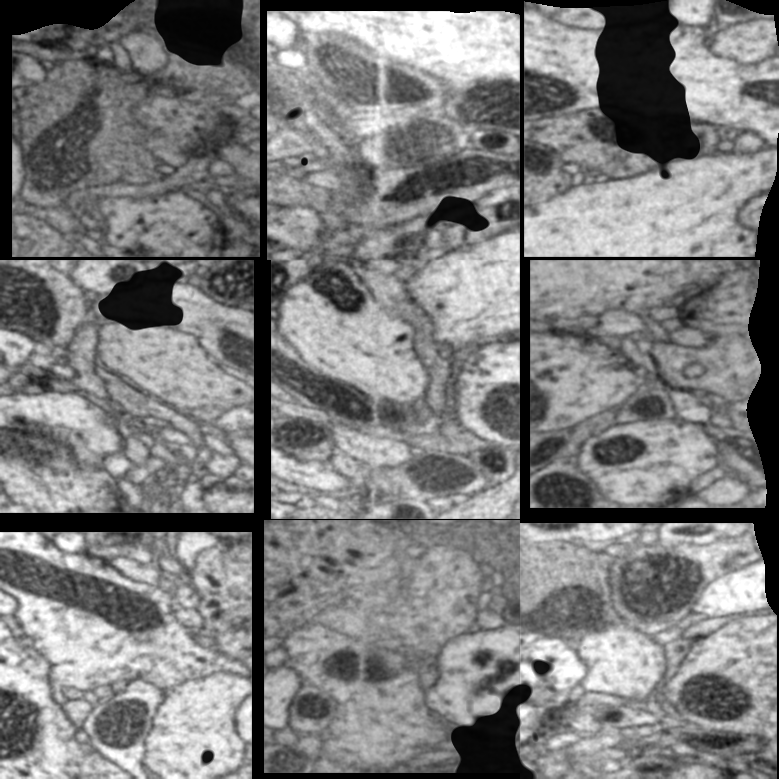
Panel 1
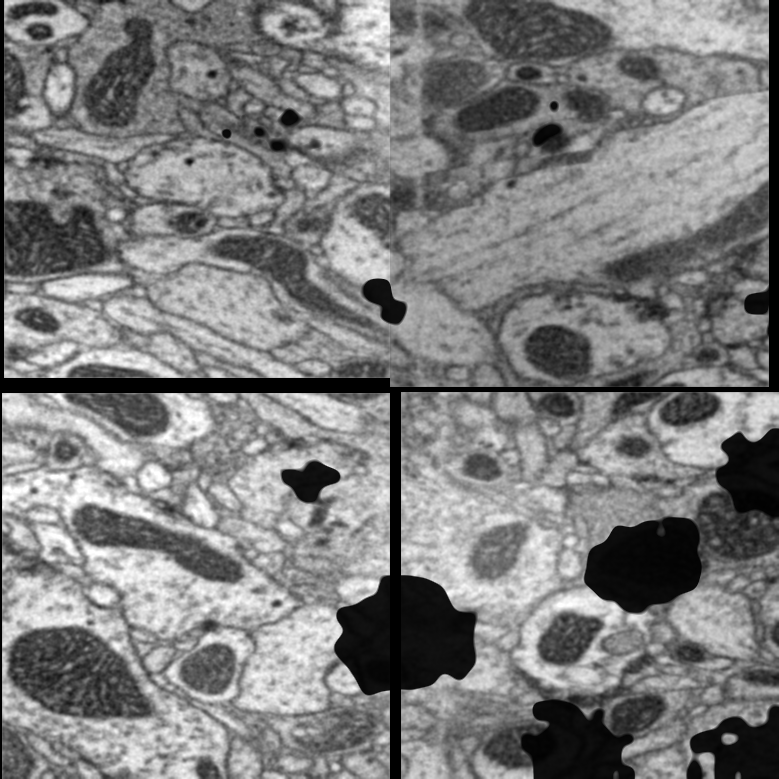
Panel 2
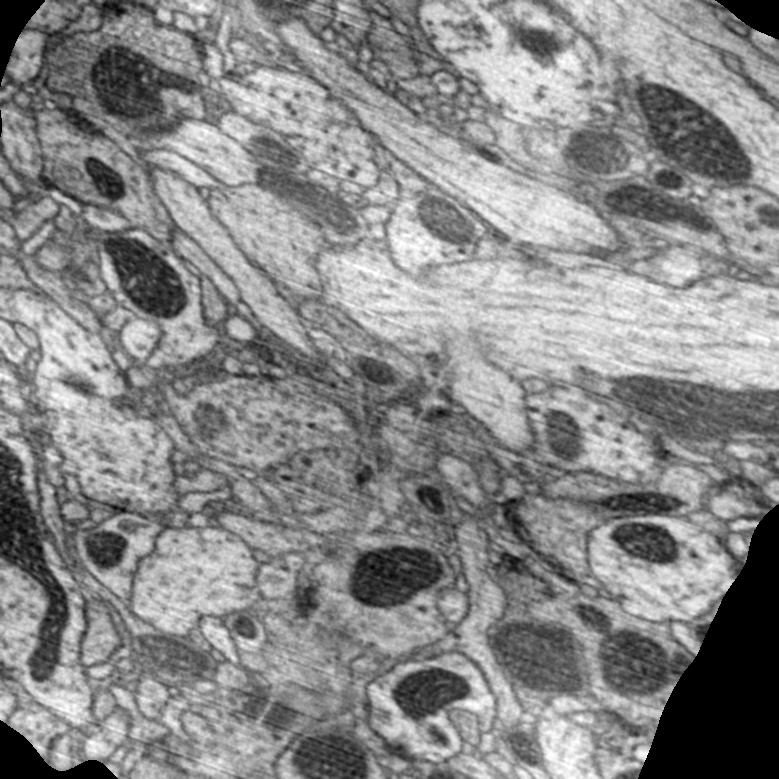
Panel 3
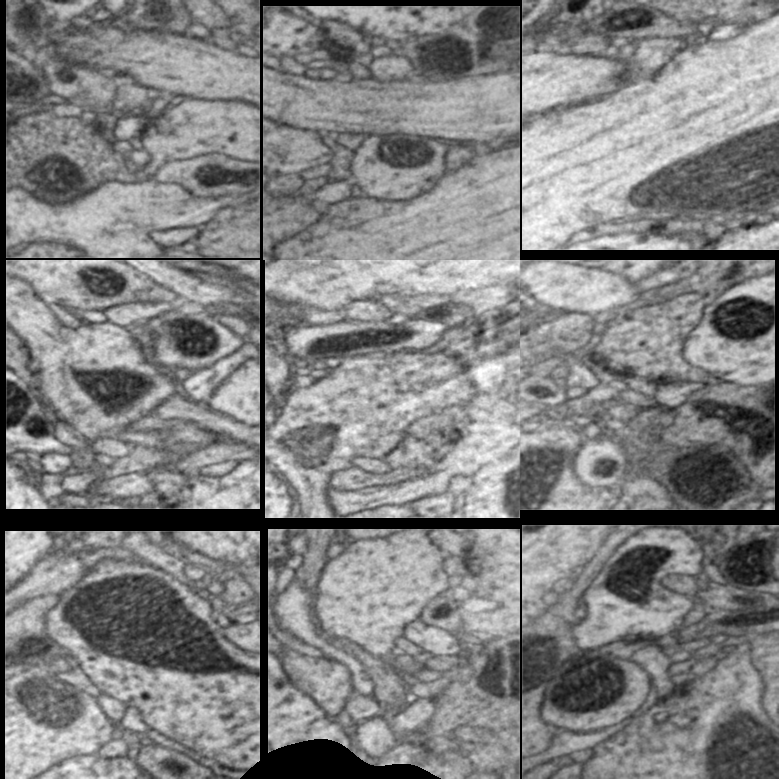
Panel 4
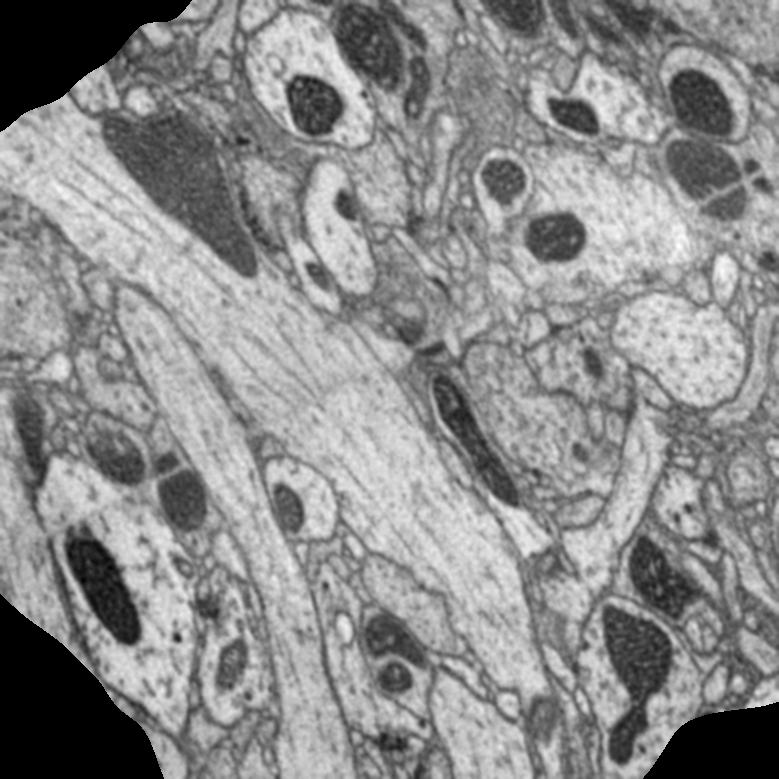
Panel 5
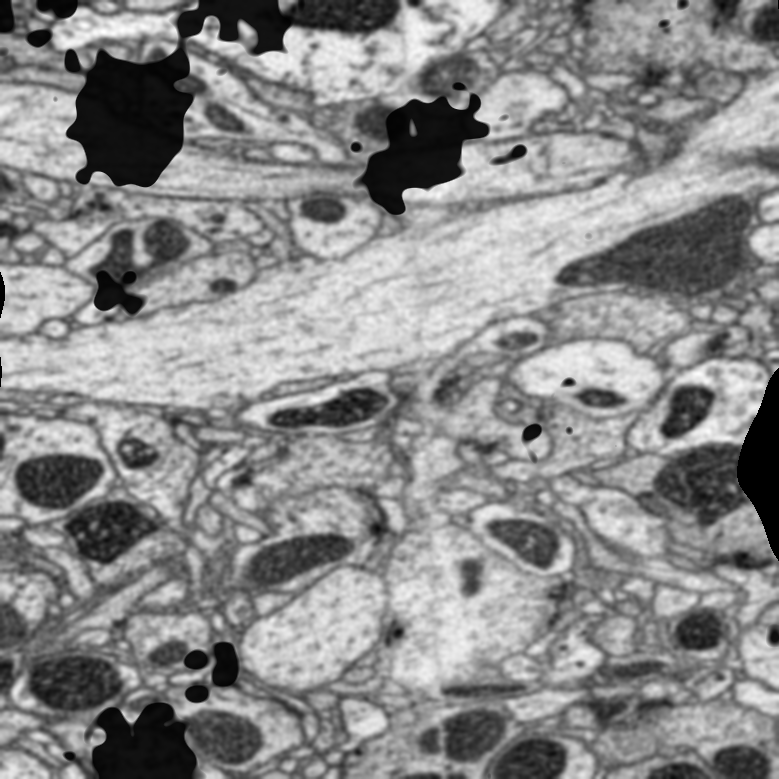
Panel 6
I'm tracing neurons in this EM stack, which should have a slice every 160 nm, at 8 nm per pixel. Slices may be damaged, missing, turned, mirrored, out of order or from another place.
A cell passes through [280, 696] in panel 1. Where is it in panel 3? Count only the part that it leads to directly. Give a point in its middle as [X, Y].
[213, 630]

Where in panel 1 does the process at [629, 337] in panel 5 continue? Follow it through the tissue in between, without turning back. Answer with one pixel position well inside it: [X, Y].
[193, 740]

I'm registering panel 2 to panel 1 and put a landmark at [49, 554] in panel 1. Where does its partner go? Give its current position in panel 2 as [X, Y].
[127, 505]

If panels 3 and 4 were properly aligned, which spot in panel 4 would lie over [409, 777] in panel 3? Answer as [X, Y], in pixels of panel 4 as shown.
[659, 654]

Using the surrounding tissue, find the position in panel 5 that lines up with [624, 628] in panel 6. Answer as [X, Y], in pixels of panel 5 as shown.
[545, 71]

